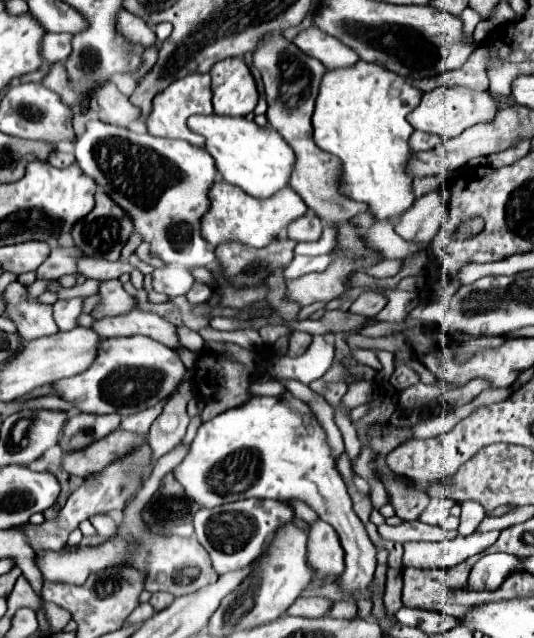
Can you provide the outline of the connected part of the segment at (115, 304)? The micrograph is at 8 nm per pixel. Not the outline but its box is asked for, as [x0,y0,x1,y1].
[90,280,138,320]

